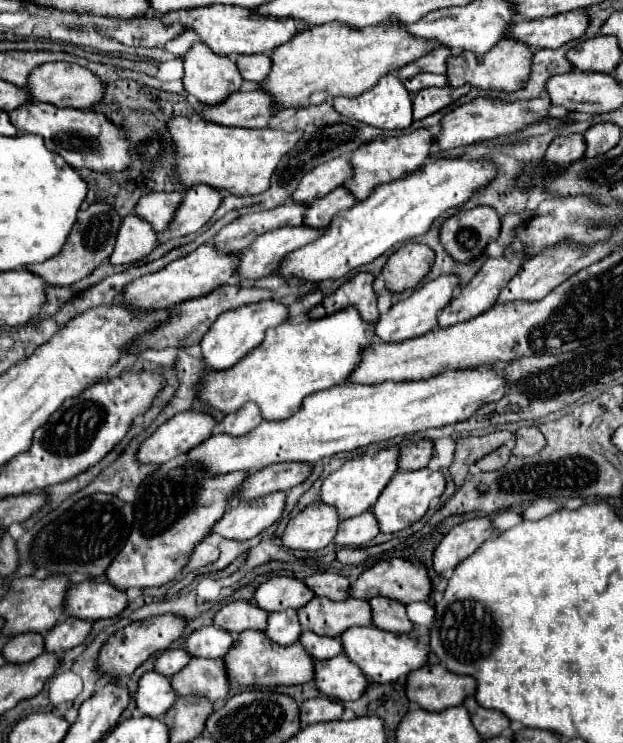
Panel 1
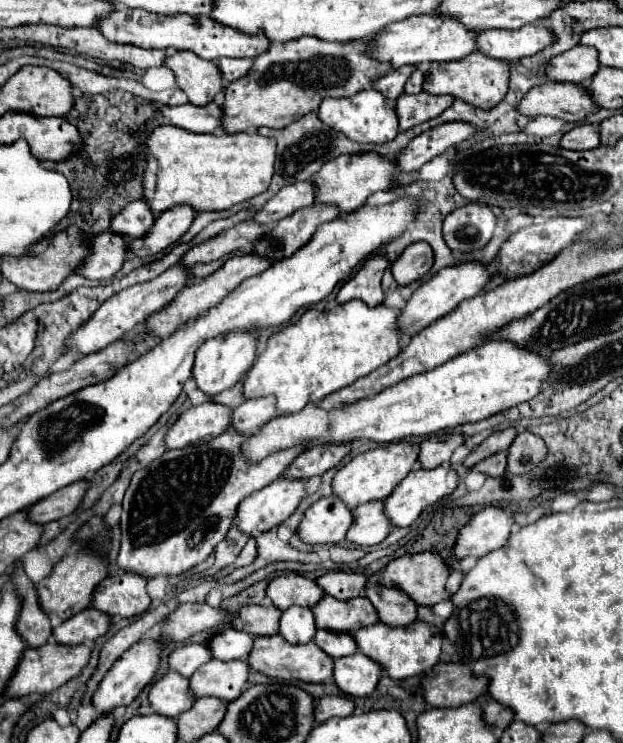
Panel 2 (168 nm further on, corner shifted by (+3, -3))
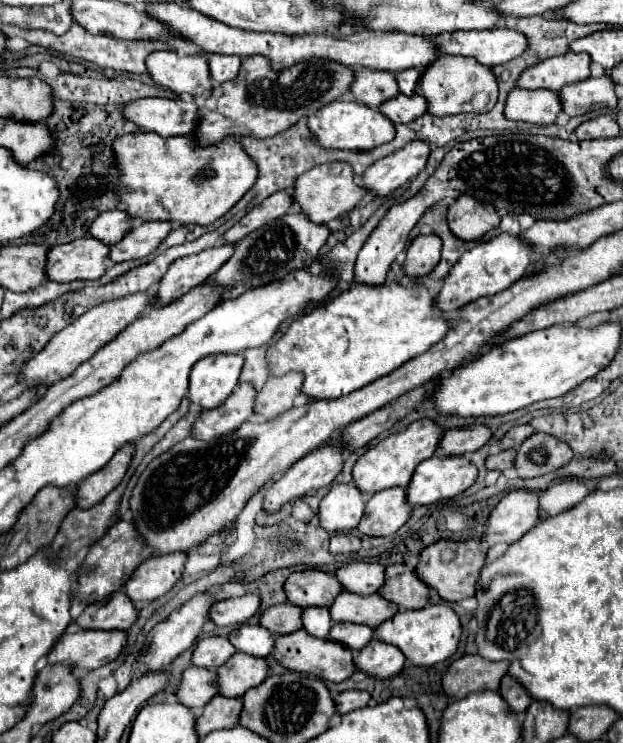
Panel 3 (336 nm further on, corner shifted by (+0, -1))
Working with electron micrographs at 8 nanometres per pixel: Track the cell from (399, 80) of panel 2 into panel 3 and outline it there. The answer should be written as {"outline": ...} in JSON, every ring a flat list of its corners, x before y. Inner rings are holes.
{"outline":[[356,71,356,79,350,85,350,97,372,109,380,107,396,93,396,79,392,79,388,71]]}

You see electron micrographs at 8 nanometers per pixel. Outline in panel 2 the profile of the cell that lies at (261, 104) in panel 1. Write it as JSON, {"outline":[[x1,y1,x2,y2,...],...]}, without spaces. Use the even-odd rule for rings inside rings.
{"outline":[[185,103,179,107,163,107,161,115,169,119,171,125,187,129,191,133,217,133,217,129,223,129,223,109,217,103,207,103,203,107,197,107,193,103]]}

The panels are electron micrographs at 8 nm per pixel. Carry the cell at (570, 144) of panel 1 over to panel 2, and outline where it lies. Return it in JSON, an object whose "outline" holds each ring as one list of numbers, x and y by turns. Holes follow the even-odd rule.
{"outline":[[577,125,573,127,569,133,565,133,561,137,559,143,563,149,571,149,571,151,587,151,599,145,599,133,597,127,593,125]]}

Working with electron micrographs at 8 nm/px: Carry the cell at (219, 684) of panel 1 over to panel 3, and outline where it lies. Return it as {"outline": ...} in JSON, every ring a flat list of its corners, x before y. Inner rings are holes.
{"outline":[[236,653,228,663,216,669,220,693,226,697,242,697,248,689,258,687,270,675,266,659,248,653]]}

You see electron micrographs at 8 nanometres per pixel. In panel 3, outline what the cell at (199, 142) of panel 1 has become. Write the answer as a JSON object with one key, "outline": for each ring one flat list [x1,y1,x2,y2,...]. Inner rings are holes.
{"outline":[[136,131,112,141,112,157,118,171,118,201,130,217,142,221,210,225,230,211,256,183,256,163,244,155,238,139,196,147,192,135,164,139]]}

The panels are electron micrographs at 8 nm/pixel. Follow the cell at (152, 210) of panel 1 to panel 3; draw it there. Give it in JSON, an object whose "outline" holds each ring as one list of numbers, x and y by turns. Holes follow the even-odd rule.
{"outline":[[114,209,114,211,106,211,94,219,88,227,88,235,106,245,112,245,124,237,124,231,128,231,130,225,132,225,132,219,128,219,128,215,124,215,124,211]]}

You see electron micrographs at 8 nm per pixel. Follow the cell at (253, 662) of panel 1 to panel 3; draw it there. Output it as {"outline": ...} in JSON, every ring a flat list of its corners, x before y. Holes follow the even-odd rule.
{"outline":[[304,629,288,633,288,635,278,635,274,657,278,659,278,663,282,663,284,667,288,667,292,671,310,673,310,675,322,677,324,681,338,683,338,681,344,681,358,671,358,667,354,665,354,659,352,659,352,651,348,647,334,643,334,641,328,641,328,639,318,639,310,633,306,633]]}

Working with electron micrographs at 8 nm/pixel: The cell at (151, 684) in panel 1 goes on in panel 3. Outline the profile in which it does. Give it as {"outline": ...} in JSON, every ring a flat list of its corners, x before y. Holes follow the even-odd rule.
{"outline":[[190,667,184,671,176,695,182,705,190,707,192,711,202,711,202,707,218,693,216,685,216,671]]}

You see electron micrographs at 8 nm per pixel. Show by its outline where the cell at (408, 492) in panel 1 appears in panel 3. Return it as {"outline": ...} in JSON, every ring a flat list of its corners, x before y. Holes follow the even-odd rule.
{"outline":[[464,455,432,457,420,463,408,485,410,505,430,505,450,499,474,485,478,477,476,465]]}

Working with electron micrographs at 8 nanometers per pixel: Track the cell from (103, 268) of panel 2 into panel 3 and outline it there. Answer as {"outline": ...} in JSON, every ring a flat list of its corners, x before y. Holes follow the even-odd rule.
{"outline":[[92,237,56,245,48,251,46,279,56,283,100,279,108,267,108,251,108,245,100,245]]}

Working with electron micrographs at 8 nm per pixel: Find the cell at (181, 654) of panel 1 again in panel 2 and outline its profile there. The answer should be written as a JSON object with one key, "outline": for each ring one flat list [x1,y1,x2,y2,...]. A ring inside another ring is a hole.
{"outline":[[183,645,169,655,169,669,183,677,191,677,195,669,207,661,211,661,211,653,205,645]]}

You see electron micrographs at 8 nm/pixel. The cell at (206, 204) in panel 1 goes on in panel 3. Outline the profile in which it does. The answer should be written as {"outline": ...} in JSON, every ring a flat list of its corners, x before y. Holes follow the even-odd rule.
{"outline":[[138,223,136,227,130,227,130,231,110,247,110,261,122,263,146,257,156,251,156,247,162,243,162,239,172,231,170,223]]}

